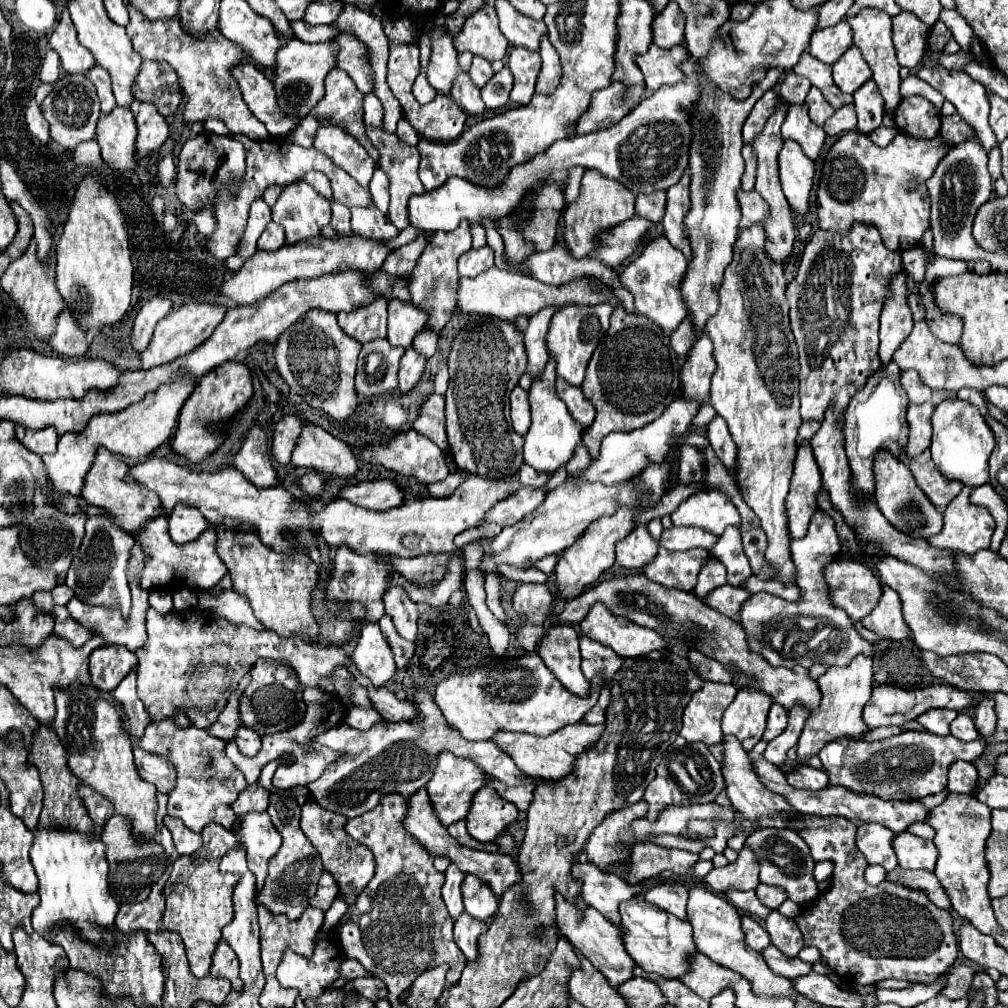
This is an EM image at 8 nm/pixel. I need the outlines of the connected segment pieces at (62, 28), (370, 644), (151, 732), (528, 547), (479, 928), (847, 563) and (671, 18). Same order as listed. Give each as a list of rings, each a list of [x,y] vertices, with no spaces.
[[[63,9],[61,19],[57,21],[55,31],[49,37],[49,45],[59,53],[61,67],[67,73],[77,73],[77,71],[87,73],[95,65],[93,55],[77,41],[77,31],[71,23],[67,9]]]
[[[365,625],[361,629],[359,643],[351,655],[351,661],[363,677],[367,677],[375,687],[385,685],[395,673],[393,653],[379,631],[379,625]]]
[[[103,695],[103,697],[105,697],[105,701],[113,703],[113,707],[119,711],[121,729],[129,735],[133,747],[141,747],[147,753],[165,757],[167,761],[171,761],[175,765],[177,781],[175,781],[173,791],[169,793],[167,815],[181,819],[195,833],[201,833],[203,827],[209,823],[219,823],[225,829],[229,829],[229,825],[233,825],[233,817],[229,817],[229,805],[247,787],[247,783],[241,777],[241,771],[235,769],[231,765],[231,761],[225,757],[225,753],[223,753],[225,743],[197,727],[181,729],[181,727],[173,725],[169,719],[151,721],[145,727],[145,733],[141,737],[137,737],[131,733],[131,727],[127,723],[127,713],[123,711],[121,703],[117,703],[117,699],[113,699],[111,695]]]
[[[559,473],[559,477],[553,481],[555,489],[549,491],[547,499],[543,501],[543,505],[539,509],[535,509],[533,513],[529,513],[529,517],[521,519],[517,525],[511,527],[503,527],[503,531],[499,535],[495,535],[493,539],[477,539],[477,543],[483,547],[483,559],[479,569],[489,575],[489,573],[497,573],[499,565],[513,565],[513,567],[525,567],[525,565],[533,565],[539,559],[547,557],[547,555],[557,555],[559,551],[567,549],[577,535],[583,533],[583,529],[595,521],[595,517],[599,515],[611,515],[619,505],[637,505],[637,497],[639,497],[639,487],[633,481],[621,481],[617,485],[573,485],[571,481],[567,481],[567,477]]]
[[[461,913],[459,919],[455,921],[455,943],[463,951],[467,963],[477,959],[477,941],[479,935],[485,933],[485,929],[487,929],[485,921],[477,921],[467,913]]]
[[[835,559],[825,565],[825,583],[831,603],[845,609],[853,621],[861,621],[881,597],[881,581],[869,567],[853,559]]]
[[[669,1],[667,7],[653,21],[653,43],[661,49],[669,49],[685,41],[685,15],[681,13],[675,1]]]

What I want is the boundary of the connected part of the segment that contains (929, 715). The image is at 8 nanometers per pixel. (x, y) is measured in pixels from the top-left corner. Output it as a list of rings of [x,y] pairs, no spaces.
[[[929,709],[927,713],[923,713],[921,717],[917,717],[917,721],[935,735],[949,735],[949,725],[951,721],[957,717],[957,711],[953,709]]]

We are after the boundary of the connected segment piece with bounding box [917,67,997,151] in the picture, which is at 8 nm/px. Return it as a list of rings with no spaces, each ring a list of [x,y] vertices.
[[[937,67],[933,71],[919,69],[917,77],[933,85],[937,91],[941,91],[941,95],[949,103],[955,105],[963,121],[977,131],[977,137],[981,139],[981,145],[985,147],[985,151],[997,145],[993,131],[987,123],[989,95],[979,81],[973,81],[965,71],[949,71],[945,67]]]

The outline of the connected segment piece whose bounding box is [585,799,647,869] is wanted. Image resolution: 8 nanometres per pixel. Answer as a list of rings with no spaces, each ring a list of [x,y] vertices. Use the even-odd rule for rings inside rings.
[[[645,799],[633,805],[627,805],[623,809],[617,809],[613,813],[607,813],[605,819],[595,827],[595,831],[587,839],[585,849],[587,849],[589,861],[593,861],[601,869],[617,865],[617,863],[625,863],[629,859],[629,853],[613,853],[609,845],[613,845],[613,841],[619,841],[621,829],[625,829],[625,825],[633,821],[633,817],[645,817],[645,813],[647,813]]]

